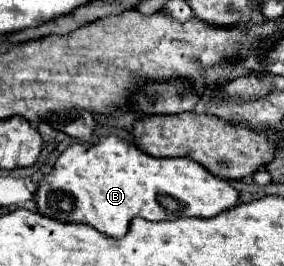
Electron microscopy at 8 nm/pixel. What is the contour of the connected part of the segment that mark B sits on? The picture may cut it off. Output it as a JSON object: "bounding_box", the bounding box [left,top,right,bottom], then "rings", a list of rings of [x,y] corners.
{"bounding_box":[39,135,241,239],"rings":[[[109,135],[97,145],[75,143],[67,147],[55,169],[39,183],[39,213],[63,223],[83,223],[121,239],[135,217],[147,221],[171,221],[179,217],[211,219],[241,203],[241,193],[229,183],[211,175],[203,165],[187,157],[157,159],[139,151],[133,143]]]}

